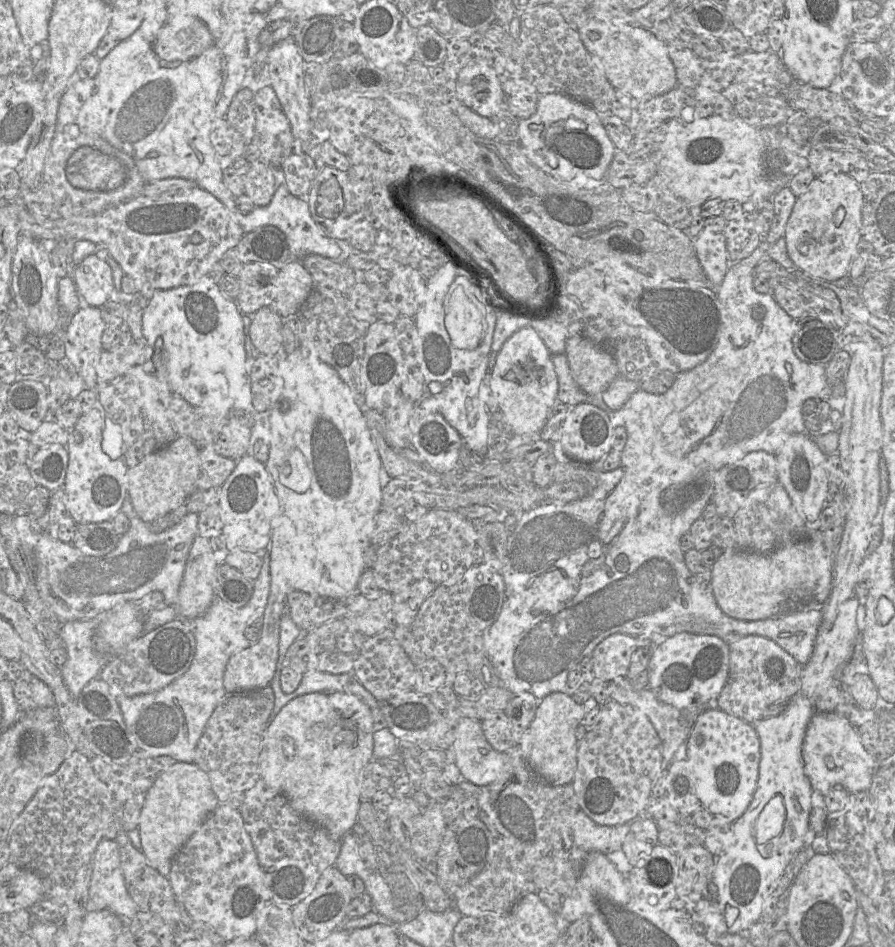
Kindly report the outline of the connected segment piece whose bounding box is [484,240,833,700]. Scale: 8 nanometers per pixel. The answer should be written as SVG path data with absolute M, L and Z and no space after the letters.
M767 240L761 242L748 257L729 267L722 283L717 287L717 297L721 303L720 337L715 349L703 363L689 371L675 374L673 385L663 394L644 391L640 389L639 382L621 376L618 376L601 393L601 406L610 411L613 426L615 421L621 422L627 431L627 442L621 452L620 466L613 471L601 473L598 486L592 494L583 499L569 503L543 502L531 510L517 515L517 527L509 534L505 563L501 571L505 582L505 601L497 620L484 632L486 654L501 680L502 687L507 688L514 695L530 693L538 700L543 700L552 693L564 693L569 673L578 668L583 658L591 656L599 643L615 633L634 637L653 635L666 638L680 633L712 635L721 638L728 644L749 635L758 635L773 640L802 666L809 662L822 621L821 605L805 605L798 608L797 611L784 613L788 615L786 617L772 618L773 620L744 621L729 617L718 606L710 586L701 586L688 570L684 560L685 552L680 547L681 536L689 533L692 524L701 518L703 509L711 501L716 472L723 466L734 463L753 451L765 451L775 457L786 439L798 432L808 432L806 427L804 428L802 413L805 400L810 398L825 400L833 394L833 389L826 378L825 365L806 363L794 353L792 339L797 320L781 308L771 293L760 294L753 287L754 269L759 262L766 258L771 245Z

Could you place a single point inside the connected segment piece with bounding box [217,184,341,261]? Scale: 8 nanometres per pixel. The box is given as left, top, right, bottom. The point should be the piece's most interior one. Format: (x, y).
(290, 214)

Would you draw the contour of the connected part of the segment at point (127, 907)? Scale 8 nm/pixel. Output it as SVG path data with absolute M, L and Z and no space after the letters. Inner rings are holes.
M101 839L92 859L92 874L88 890L87 910L107 906L122 915L130 926L130 920L139 911L130 897L119 860L115 840Z

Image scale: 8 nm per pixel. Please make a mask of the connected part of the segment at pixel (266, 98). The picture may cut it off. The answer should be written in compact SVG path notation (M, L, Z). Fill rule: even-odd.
M270 86L259 89L254 95L254 136L253 144L260 152L260 159L273 169L280 169L283 162L294 150L294 136L290 123Z

